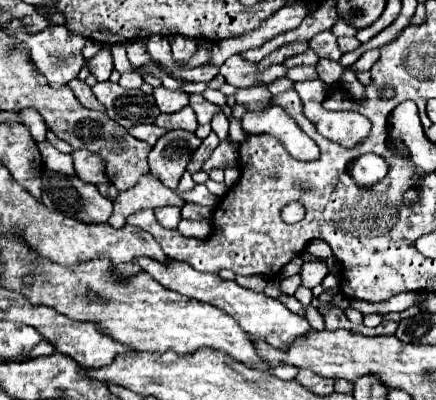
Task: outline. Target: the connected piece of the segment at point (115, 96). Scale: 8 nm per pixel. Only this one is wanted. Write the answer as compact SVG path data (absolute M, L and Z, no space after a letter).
M96 82L92 92L106 106L106 114L122 124L124 128L132 128L138 124L154 124L160 110L156 108L156 100L152 94L144 94L142 90L128 90L120 84Z

